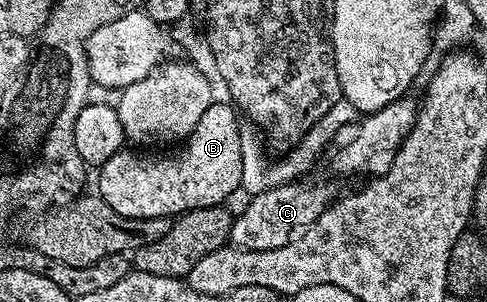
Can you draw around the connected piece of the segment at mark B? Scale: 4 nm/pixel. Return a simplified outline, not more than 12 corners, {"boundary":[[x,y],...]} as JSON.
{"boundary":[[215,101],[174,155],[123,149],[96,194],[123,217],[220,207],[241,186],[238,112]]}

